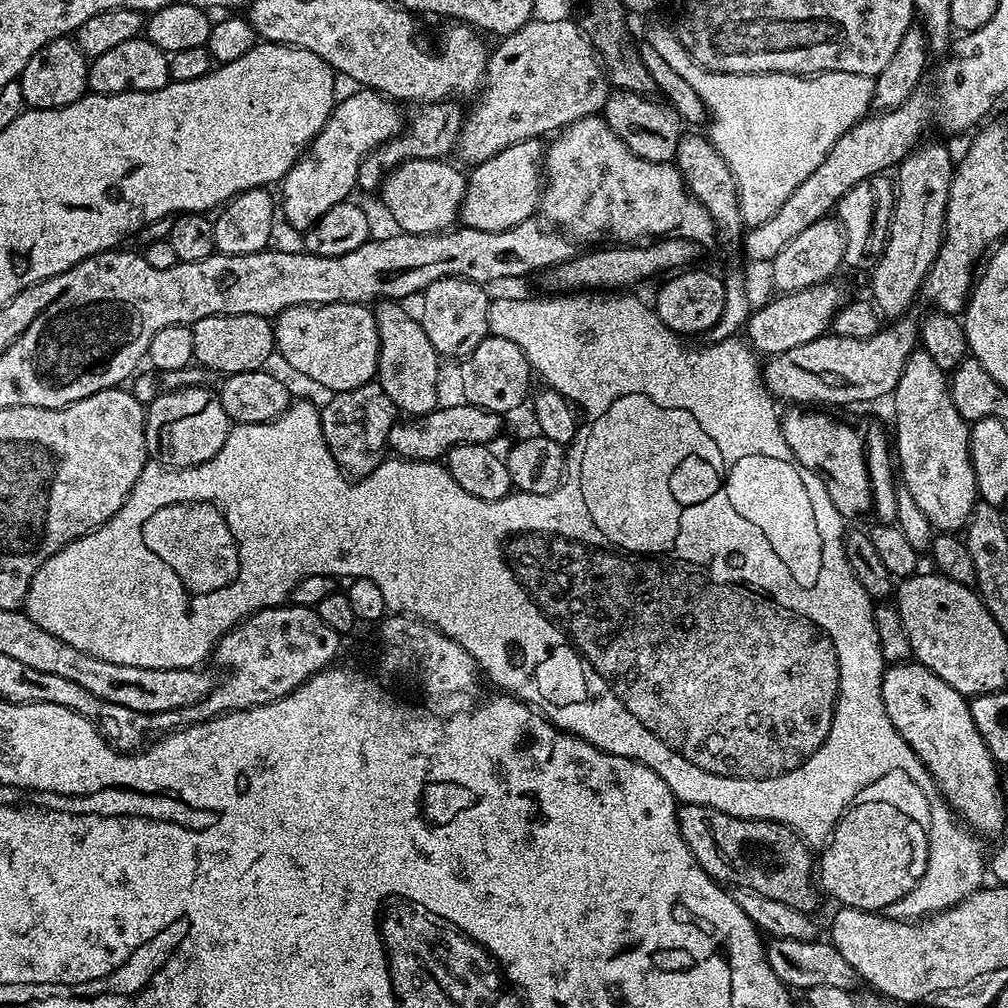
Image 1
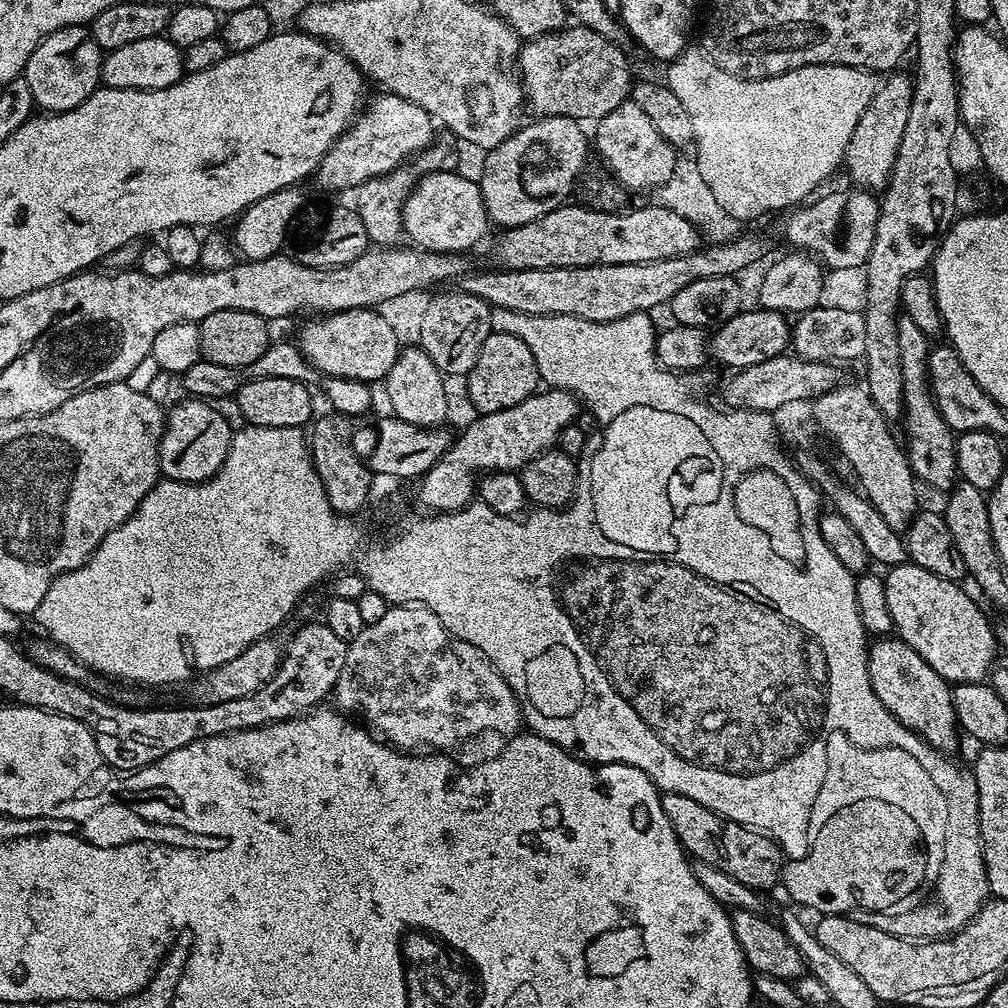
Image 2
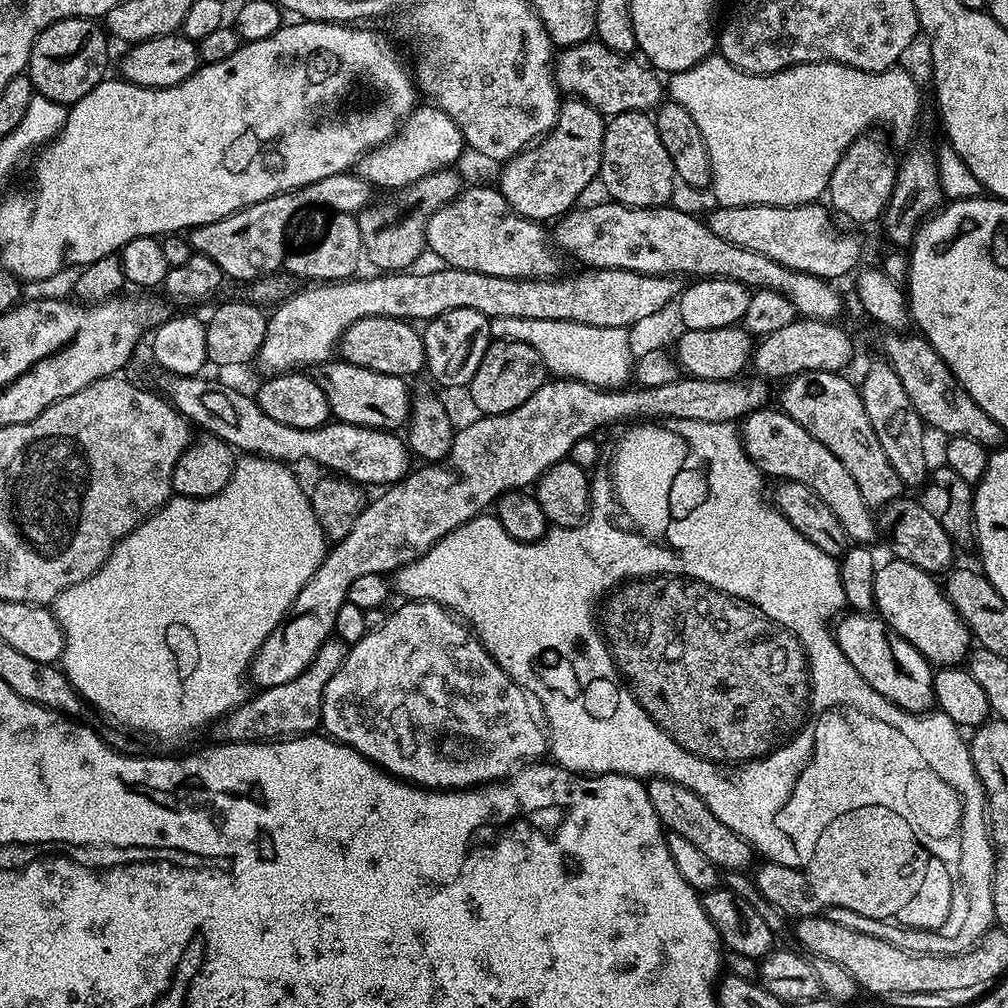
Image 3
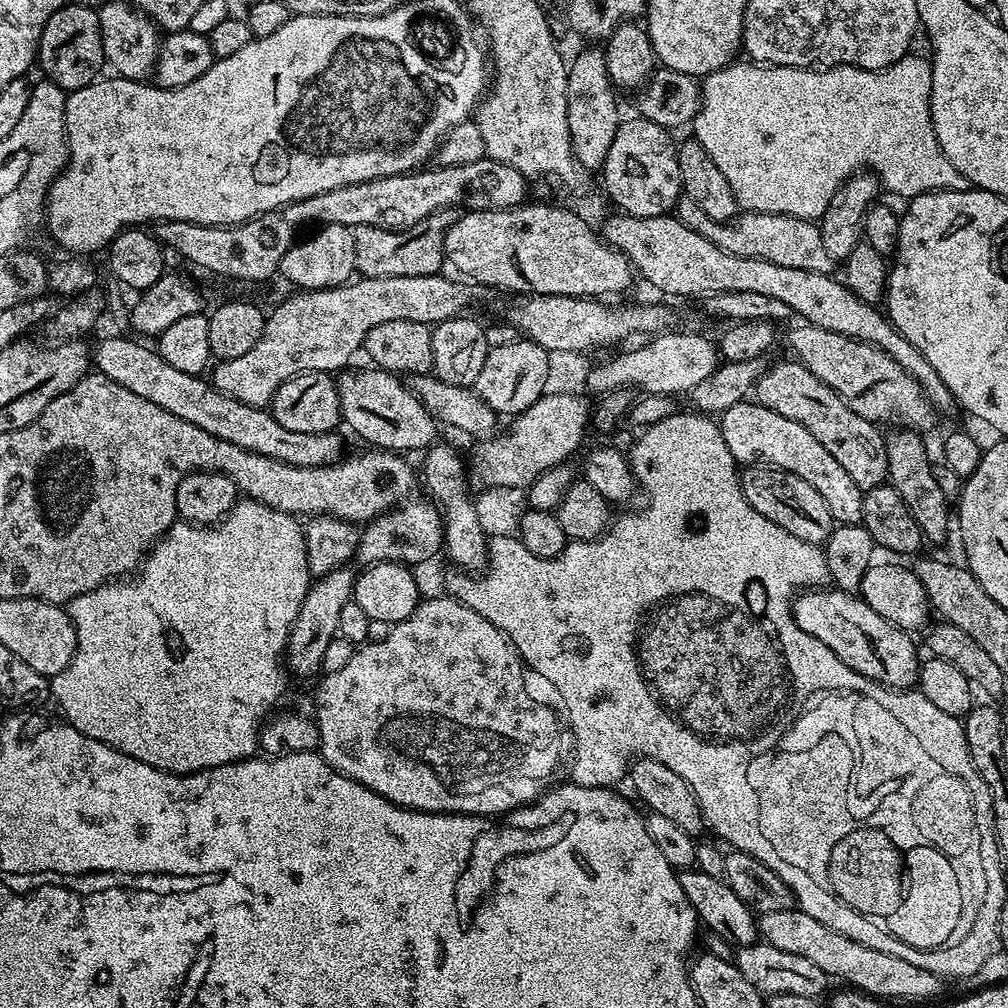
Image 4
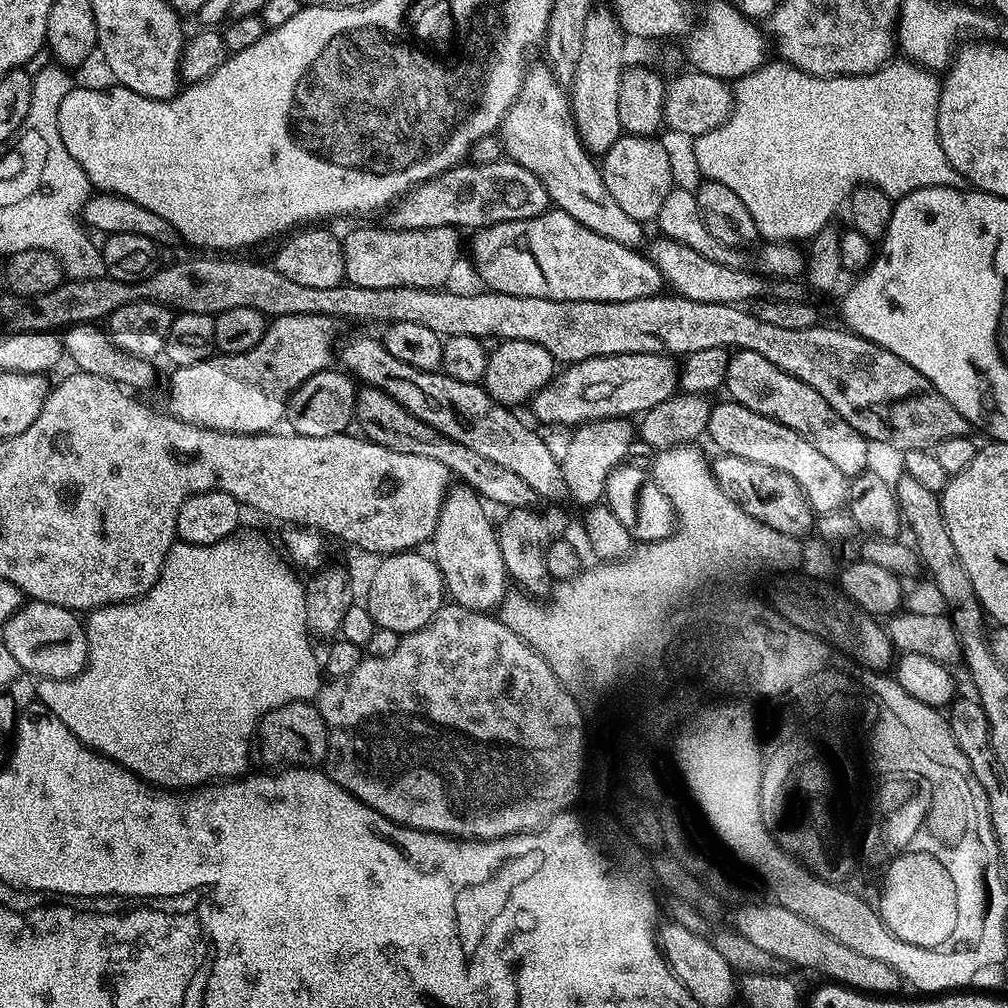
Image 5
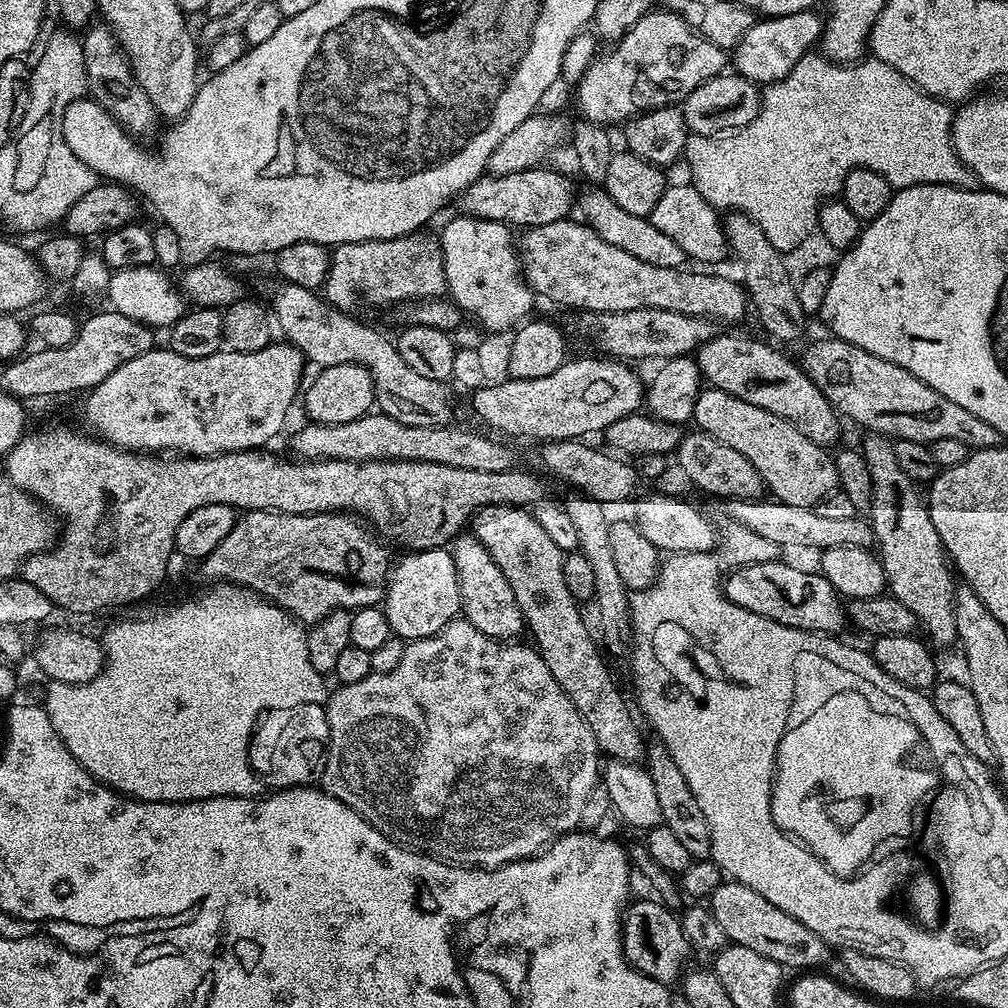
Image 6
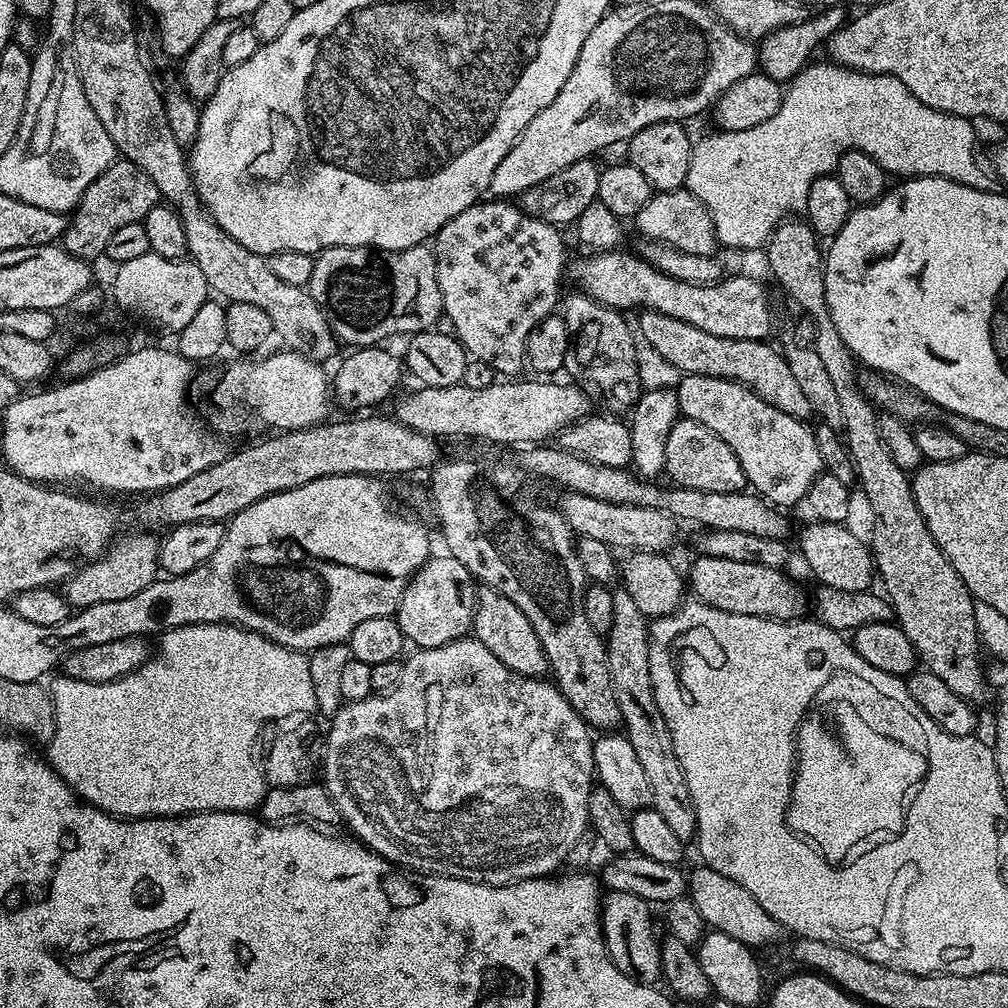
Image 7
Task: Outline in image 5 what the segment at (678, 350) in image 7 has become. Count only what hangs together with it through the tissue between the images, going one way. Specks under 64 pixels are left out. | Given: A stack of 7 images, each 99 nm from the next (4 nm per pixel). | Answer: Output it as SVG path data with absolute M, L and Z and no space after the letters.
M736 350L728 357L728 365L724 376L723 387L728 388L728 392L733 401L746 410L754 410L754 414L762 414L771 420L777 420L782 426L802 434L804 440L814 446L814 450L819 450L824 457L842 470L842 474L849 478L855 478L860 471L868 464L868 448L870 441L865 438L818 390L806 386L798 378L786 374L774 362L766 362L762 354Z

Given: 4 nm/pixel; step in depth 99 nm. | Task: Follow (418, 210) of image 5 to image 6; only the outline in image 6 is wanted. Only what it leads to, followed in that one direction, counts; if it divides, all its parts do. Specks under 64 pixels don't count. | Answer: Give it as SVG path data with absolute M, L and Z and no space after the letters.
M548 167L522 170L518 174L479 176L458 198L459 211L466 216L502 222L516 230L537 228L546 226L550 222L563 220L571 213L568 211L571 210L572 204L574 208L572 184L562 173Z

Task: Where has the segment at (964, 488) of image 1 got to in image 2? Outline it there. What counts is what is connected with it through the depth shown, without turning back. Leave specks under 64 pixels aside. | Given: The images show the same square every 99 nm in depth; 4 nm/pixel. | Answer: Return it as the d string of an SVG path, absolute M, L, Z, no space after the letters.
M901 315L898 319L898 354L902 358L902 394L904 395L904 415L902 425L904 432L908 435L906 440L906 451L912 472L917 481L929 484L932 488L951 489L958 479L956 470L956 436L952 427L945 422L936 405L936 399L932 396L932 386L928 382L928 353L930 351L930 338L910 318Z

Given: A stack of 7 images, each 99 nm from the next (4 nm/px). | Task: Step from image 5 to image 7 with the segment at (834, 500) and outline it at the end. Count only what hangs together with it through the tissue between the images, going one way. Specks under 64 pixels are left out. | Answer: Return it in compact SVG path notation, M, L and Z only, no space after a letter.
M681 375L680 383L674 388L681 417L706 426L738 458L744 479L755 495L769 504L788 510L791 504L798 505L805 499L811 484L824 472L822 454L818 454L815 431L805 421L794 418L758 398L733 380L713 376Z

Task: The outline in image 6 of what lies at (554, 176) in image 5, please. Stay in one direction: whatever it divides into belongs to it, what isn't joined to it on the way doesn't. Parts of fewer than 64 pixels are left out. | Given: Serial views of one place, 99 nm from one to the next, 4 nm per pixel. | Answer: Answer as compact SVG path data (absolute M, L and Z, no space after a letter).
M592 186L587 189L589 192L584 197L579 197L578 204L584 207L583 219L589 228L593 228L602 239L610 242L610 246L618 246L618 250L626 250L626 254L634 254L634 258L642 258L642 262L650 262L650 266L666 266L667 268L684 268L686 257L682 246L678 246L662 230L652 225L651 219L647 216L629 214L622 210L614 198L604 191L603 187Z

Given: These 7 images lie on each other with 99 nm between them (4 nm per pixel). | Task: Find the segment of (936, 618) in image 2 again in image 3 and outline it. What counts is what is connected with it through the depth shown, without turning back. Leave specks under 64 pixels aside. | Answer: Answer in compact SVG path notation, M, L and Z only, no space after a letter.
M895 558L881 563L874 578L875 611L910 646L919 650L933 666L960 666L967 661L974 637L966 622L942 591L935 575Z

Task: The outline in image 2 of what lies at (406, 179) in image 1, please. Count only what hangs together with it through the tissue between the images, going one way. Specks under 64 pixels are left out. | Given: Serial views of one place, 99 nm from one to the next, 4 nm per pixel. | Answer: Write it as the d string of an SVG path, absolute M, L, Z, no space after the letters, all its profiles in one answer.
M459 171L454 172L427 172L419 180L415 188L406 198L404 203L404 236L415 247L423 248L425 252L459 252L471 253L471 248L487 234L490 229L488 211L480 193L480 185L475 179L460 176Z

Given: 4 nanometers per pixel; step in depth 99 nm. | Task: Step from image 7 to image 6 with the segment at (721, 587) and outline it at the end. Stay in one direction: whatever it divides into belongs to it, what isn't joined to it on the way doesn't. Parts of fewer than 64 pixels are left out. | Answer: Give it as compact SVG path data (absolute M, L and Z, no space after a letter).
M777 558L770 562L757 564L741 564L739 568L731 569L722 581L724 596L734 602L734 606L742 606L754 614L762 614L762 618L770 618L782 626L790 626L807 632L822 632L825 634L840 634L844 624L846 628L846 608L842 603L840 593L830 586L826 577L819 571L807 572L804 568L795 568L792 564L783 564L783 559Z

